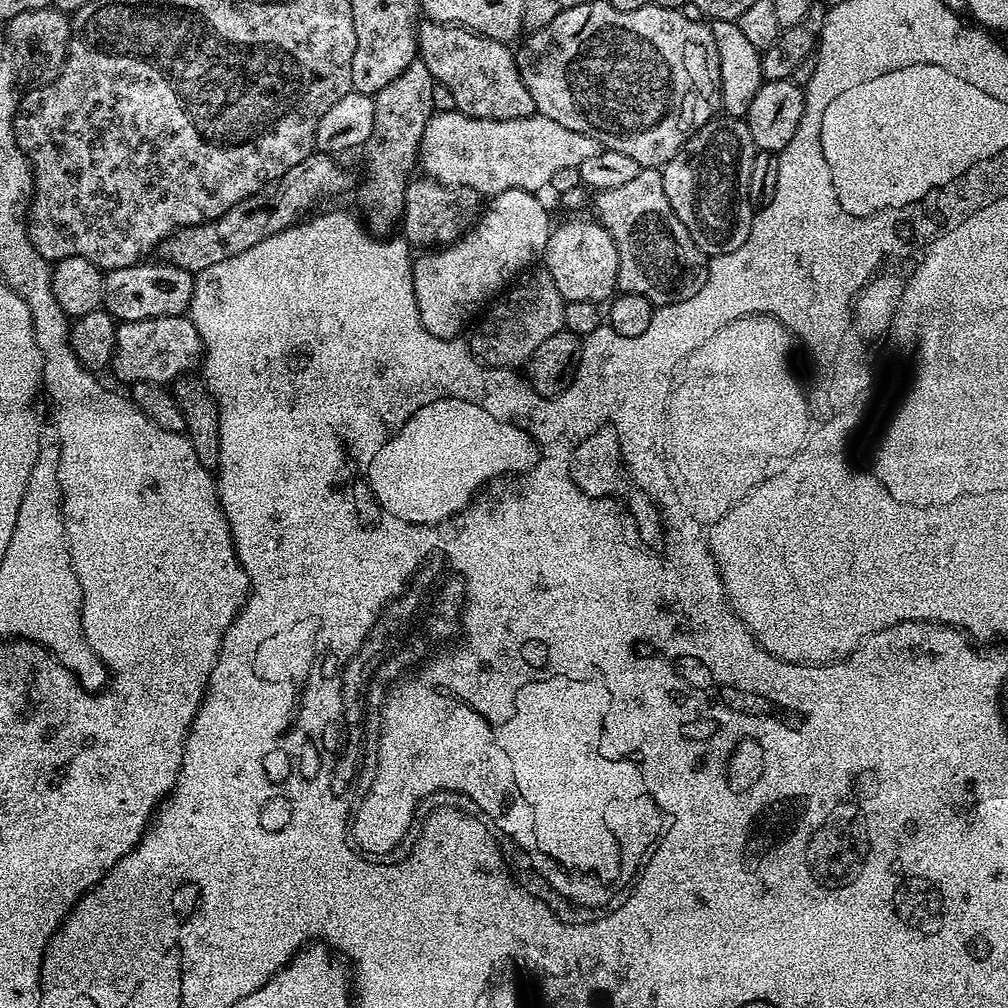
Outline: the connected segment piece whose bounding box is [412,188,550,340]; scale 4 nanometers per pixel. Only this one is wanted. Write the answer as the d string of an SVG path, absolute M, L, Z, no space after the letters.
M517 188L500 192L487 201L476 223L459 240L425 251L413 259L414 298L422 326L426 326L430 334L443 340L459 337L464 323L472 315L475 317L501 289L532 266L527 264L535 260L537 263L543 257L550 223L540 198L537 193Z

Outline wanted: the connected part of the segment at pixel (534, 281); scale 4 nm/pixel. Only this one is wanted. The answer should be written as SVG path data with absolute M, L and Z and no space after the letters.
M529 271L523 278L517 279L503 295L493 299L479 317L480 325L472 332L470 347L473 356L489 368L516 370L527 365L534 350L538 350L550 334L558 334L564 328L566 302L558 294L558 286L554 286L554 278L550 278L548 271L539 271Z

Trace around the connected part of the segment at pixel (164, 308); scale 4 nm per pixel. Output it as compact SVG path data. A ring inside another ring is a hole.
M141 262L138 264L131 264L125 268L113 268L107 273L104 277L104 302L103 309L106 312L109 312L112 316L112 319L117 322L123 322L126 320L145 320L146 318L158 318L159 316L183 316L189 311L192 307L192 291L196 285L193 273L182 270L178 266L169 264L167 262L159 262L160 264L148 264L152 262Z

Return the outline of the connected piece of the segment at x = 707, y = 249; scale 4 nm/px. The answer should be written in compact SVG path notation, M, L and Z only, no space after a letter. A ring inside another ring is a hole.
M724 114L707 120L683 144L678 154L663 165L662 186L666 190L666 198L705 257L738 250L750 234L754 209L748 197L748 187L757 151L747 119Z

